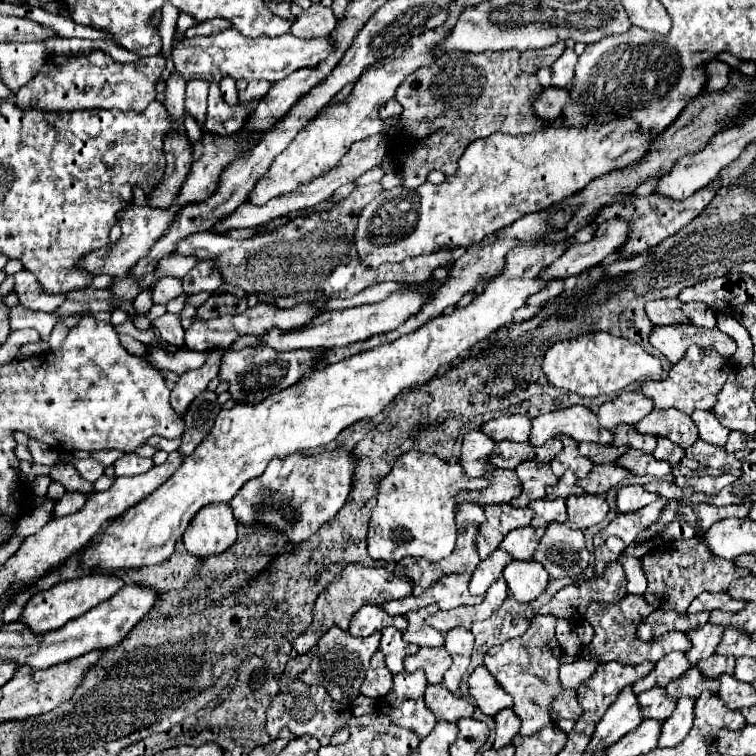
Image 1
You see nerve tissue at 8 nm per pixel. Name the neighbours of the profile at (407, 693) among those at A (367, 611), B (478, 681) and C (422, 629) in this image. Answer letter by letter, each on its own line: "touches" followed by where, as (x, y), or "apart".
A: apart
B: apart
C: apart

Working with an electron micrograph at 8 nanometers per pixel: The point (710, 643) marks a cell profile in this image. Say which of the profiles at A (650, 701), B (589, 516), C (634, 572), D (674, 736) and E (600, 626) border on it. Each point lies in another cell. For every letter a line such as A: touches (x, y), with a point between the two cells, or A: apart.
A: apart
B: apart
C: apart
D: apart
E: touches (690, 641)

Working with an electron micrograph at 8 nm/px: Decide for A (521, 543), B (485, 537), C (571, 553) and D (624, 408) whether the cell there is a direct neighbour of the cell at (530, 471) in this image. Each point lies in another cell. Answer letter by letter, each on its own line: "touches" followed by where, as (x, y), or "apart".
A: apart
B: touches (517, 507)
C: apart
D: apart

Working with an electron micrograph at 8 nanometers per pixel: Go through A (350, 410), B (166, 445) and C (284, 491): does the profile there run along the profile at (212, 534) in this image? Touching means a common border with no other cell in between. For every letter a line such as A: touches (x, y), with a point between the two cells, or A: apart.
A: touches (199, 510)
B: apart
C: touches (233, 513)

